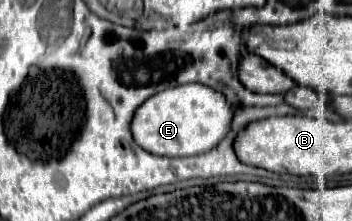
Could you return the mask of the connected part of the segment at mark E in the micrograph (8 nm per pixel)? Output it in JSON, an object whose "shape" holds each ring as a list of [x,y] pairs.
{"shape":[[[187,83],[149,97],[135,111],[131,131],[135,143],[153,155],[194,156],[215,149],[215,145],[225,139],[225,135],[231,131],[233,115],[235,109],[221,91],[201,83]]]}

